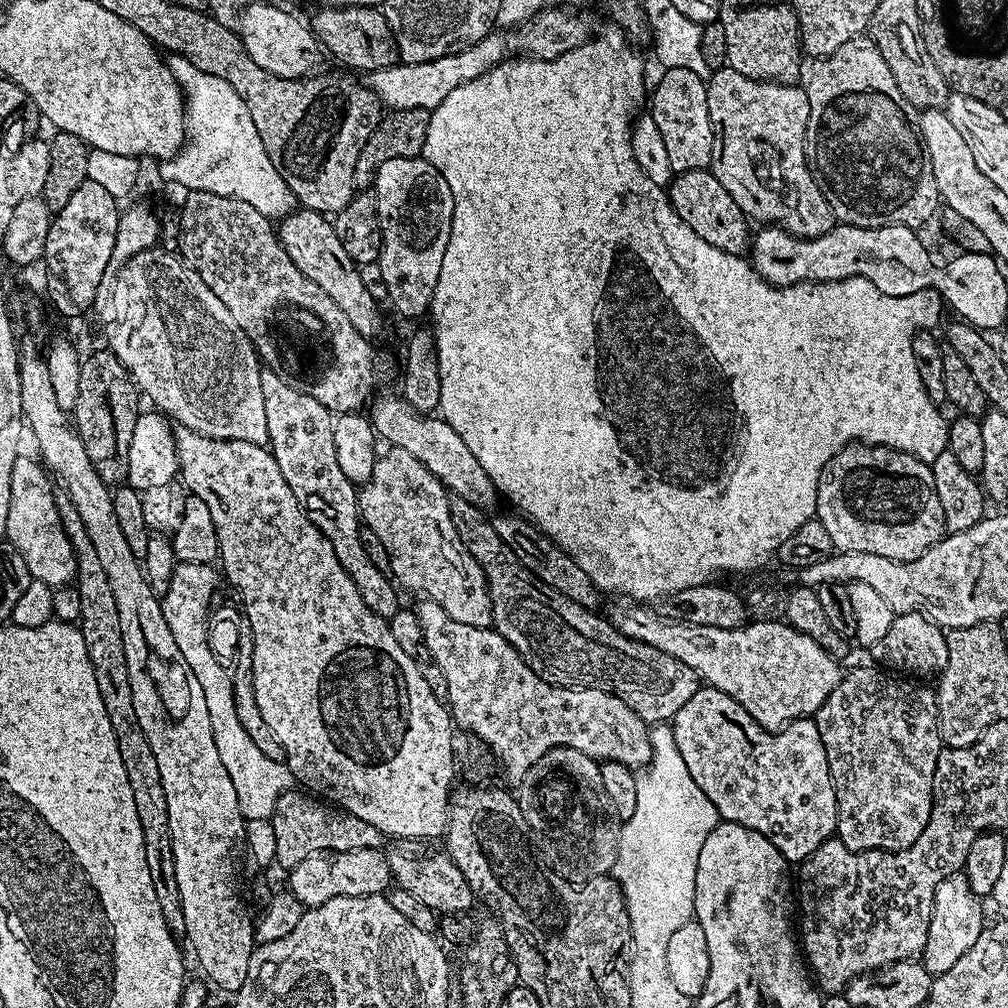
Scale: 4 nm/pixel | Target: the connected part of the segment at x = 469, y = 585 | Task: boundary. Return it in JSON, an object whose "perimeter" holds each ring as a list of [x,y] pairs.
{"perimeter":[[[389,447],[387,451],[385,456],[384,453],[377,455],[370,478],[359,485],[358,499],[363,527],[374,530],[382,546],[386,546],[386,554],[390,554],[390,572],[395,583],[401,589],[409,588],[433,600],[442,606],[442,610],[446,610],[446,614],[450,614],[450,618],[454,618],[454,622],[491,628],[492,600],[488,597],[488,583],[482,566],[478,566],[476,559],[466,550],[462,538],[458,538],[458,530],[454,530],[448,509],[449,493],[440,480],[434,478],[434,474],[430,474],[430,470],[426,470],[418,458],[414,458],[414,454],[394,447]]]}

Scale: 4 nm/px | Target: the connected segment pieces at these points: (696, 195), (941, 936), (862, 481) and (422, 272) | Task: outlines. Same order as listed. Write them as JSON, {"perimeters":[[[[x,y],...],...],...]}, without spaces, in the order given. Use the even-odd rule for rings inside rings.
{"perimeters":[[[[711,169],[690,170],[677,173],[667,189],[668,199],[674,206],[678,218],[698,234],[698,238],[710,242],[710,246],[718,246],[718,250],[726,250],[726,254],[743,257],[750,248],[750,221],[743,210],[734,202],[722,182],[718,181]]],[[[963,874],[946,877],[938,890],[934,890],[934,910],[930,914],[930,930],[922,957],[924,968],[932,977],[946,974],[946,970],[950,970],[950,966],[954,966],[954,962],[978,942],[978,934],[982,934],[986,926],[984,908],[980,904],[983,904],[981,897],[970,890],[970,882]]],[[[853,442],[834,454],[830,462],[826,462],[826,466],[820,469],[815,519],[826,526],[833,549],[841,552],[882,554],[882,558],[891,560],[918,558],[946,535],[942,502],[936,493],[931,467],[911,456],[909,452],[884,448],[881,444]]],[[[420,156],[390,158],[390,162],[382,162],[378,170],[374,195],[382,234],[378,263],[382,272],[383,295],[388,295],[393,310],[400,316],[420,316],[423,312],[425,315],[432,307],[434,286],[438,286],[438,274],[442,274],[442,258],[450,242],[454,214],[454,198],[450,194],[450,186],[446,186],[446,178],[438,174],[429,160]]]]}

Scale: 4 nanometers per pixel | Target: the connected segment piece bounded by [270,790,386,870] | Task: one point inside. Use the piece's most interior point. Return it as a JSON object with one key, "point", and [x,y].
{"point":[303,825]}

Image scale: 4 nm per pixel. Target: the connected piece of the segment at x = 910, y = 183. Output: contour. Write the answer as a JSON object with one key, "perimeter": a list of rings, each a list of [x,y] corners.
{"perimeter":[[[861,34],[842,42],[834,54],[823,57],[820,64],[808,76],[806,91],[810,102],[810,118],[806,122],[804,153],[808,168],[818,182],[832,213],[841,224],[853,224],[859,228],[878,226],[906,226],[917,230],[937,215],[942,201],[938,182],[934,182],[934,170],[930,166],[930,154],[920,132],[918,110],[898,90],[882,50],[872,37]]]}

